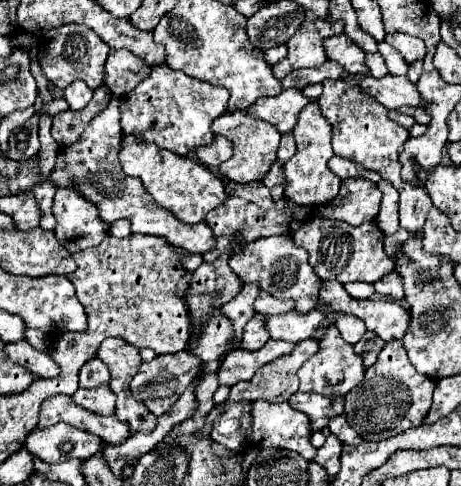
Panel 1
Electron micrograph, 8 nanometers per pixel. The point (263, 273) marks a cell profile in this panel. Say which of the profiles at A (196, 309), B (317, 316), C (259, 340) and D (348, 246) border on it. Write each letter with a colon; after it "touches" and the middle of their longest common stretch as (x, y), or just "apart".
A: touches (234, 271)
B: touches (305, 312)
C: apart
D: touches (308, 258)

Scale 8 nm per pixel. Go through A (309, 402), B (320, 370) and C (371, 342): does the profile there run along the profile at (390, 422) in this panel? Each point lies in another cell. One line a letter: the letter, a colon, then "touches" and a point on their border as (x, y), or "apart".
A: touches (344, 405)
B: touches (356, 385)
C: touches (377, 357)

